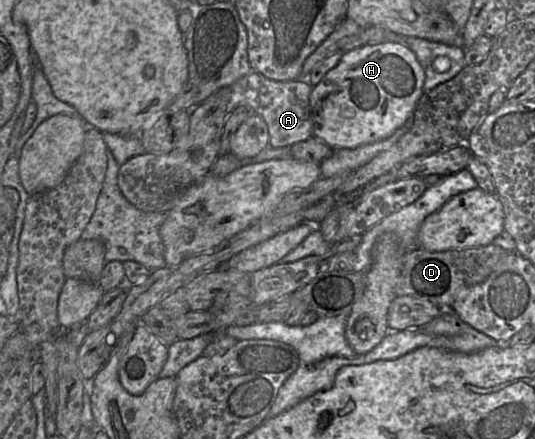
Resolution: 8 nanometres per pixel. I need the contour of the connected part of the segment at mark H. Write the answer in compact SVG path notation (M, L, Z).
M399 42L366 44L348 51L310 93L312 137L333 149L382 141L412 118L424 94L424 81L425 71L416 55Z

